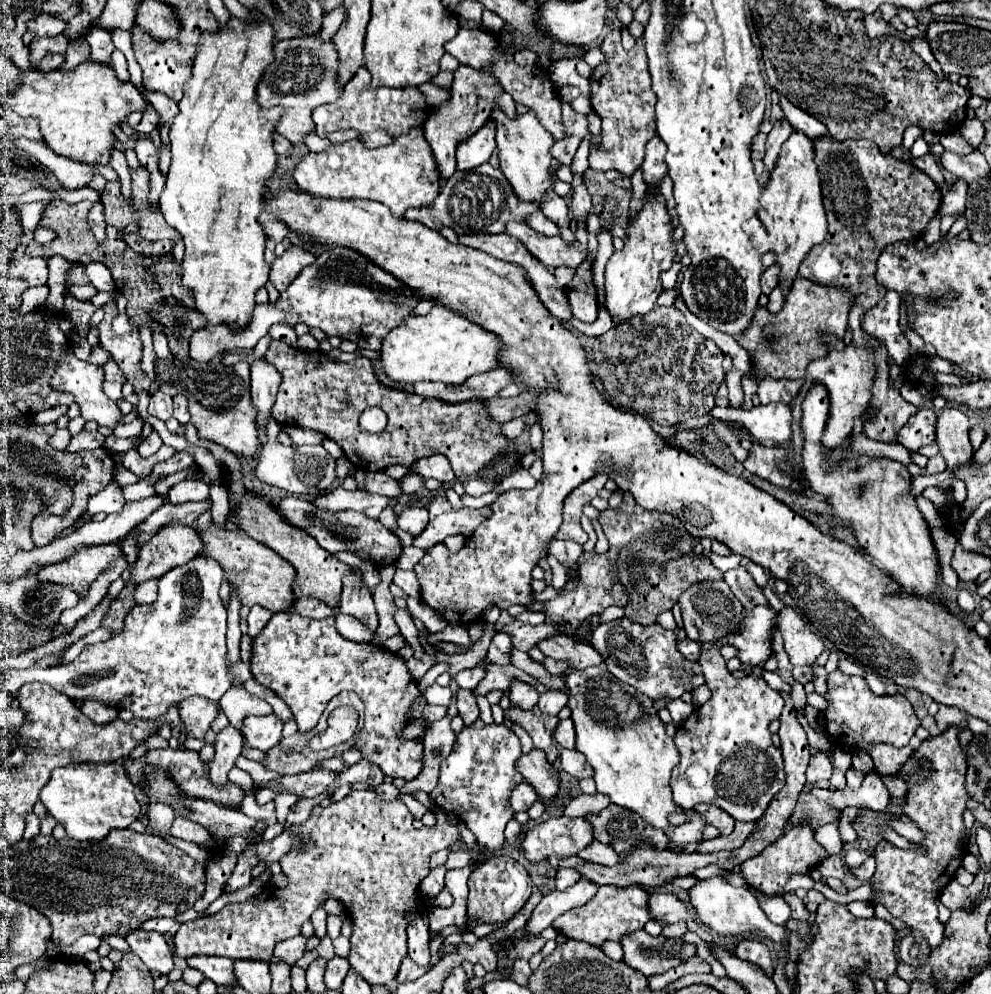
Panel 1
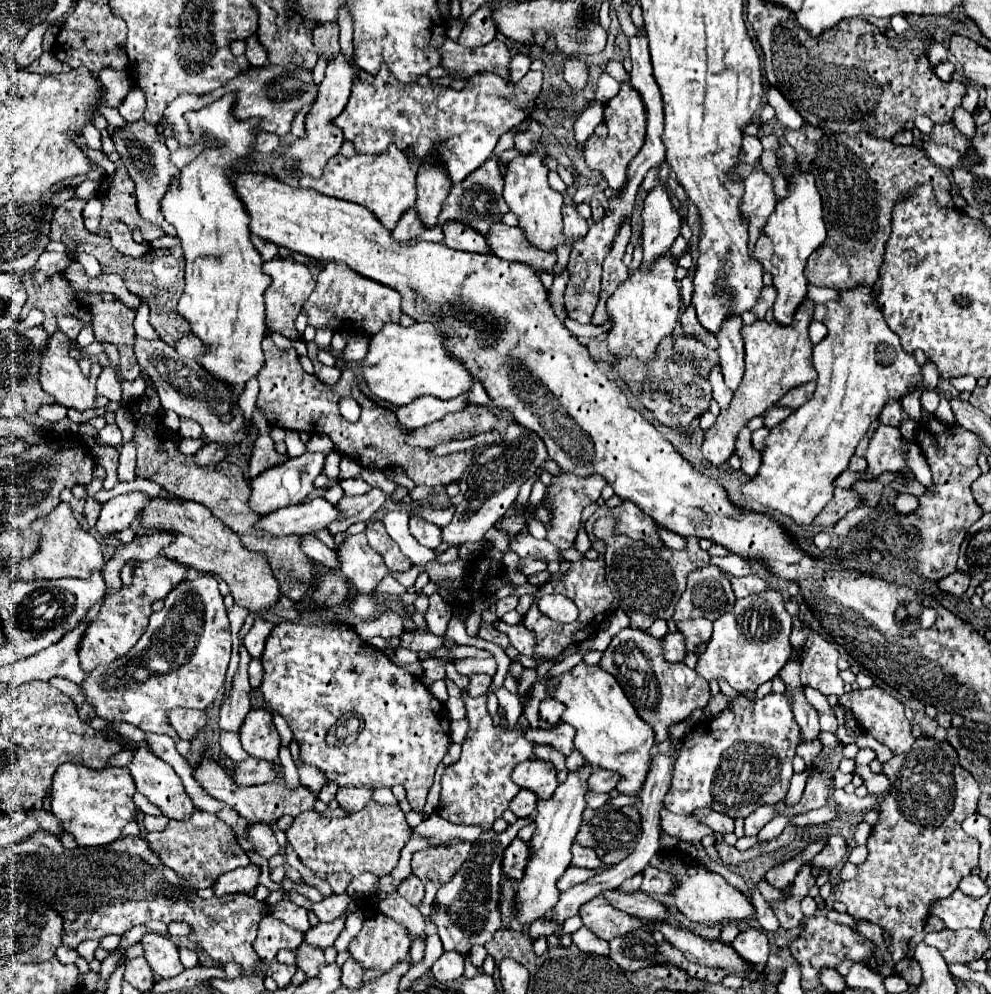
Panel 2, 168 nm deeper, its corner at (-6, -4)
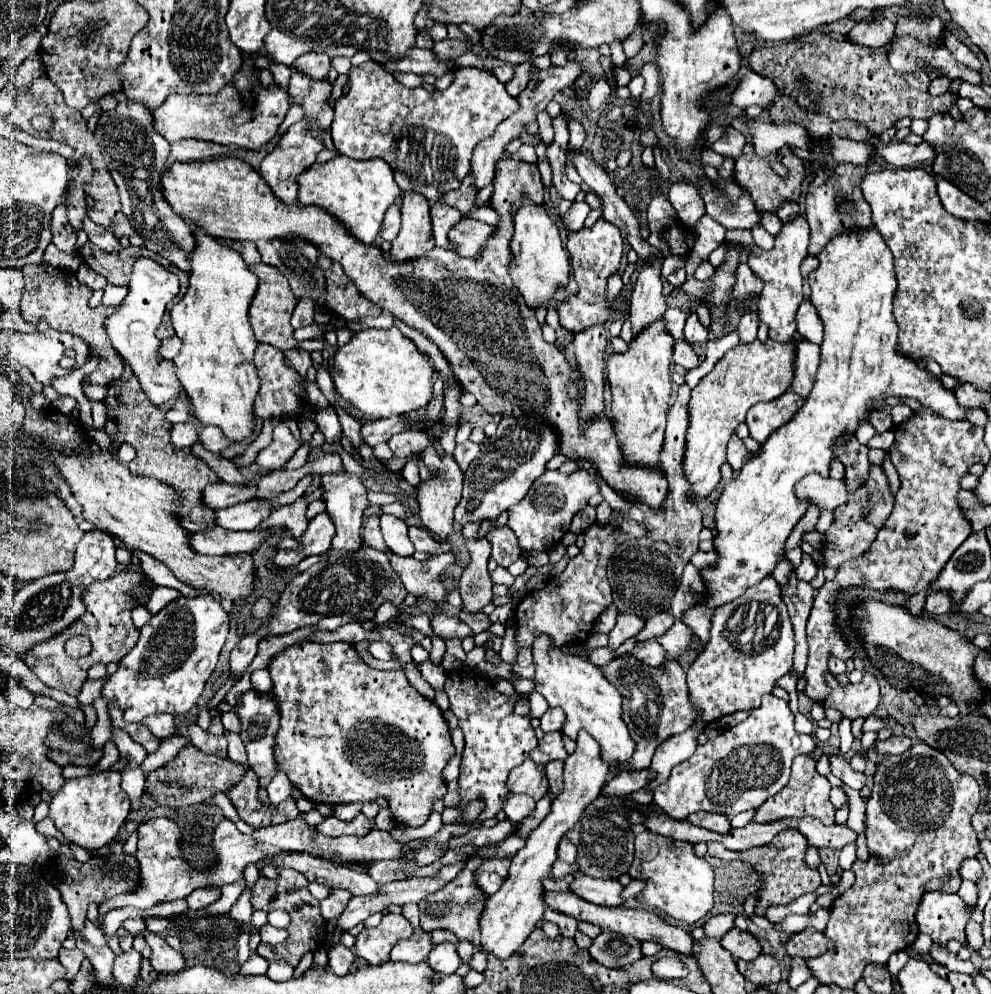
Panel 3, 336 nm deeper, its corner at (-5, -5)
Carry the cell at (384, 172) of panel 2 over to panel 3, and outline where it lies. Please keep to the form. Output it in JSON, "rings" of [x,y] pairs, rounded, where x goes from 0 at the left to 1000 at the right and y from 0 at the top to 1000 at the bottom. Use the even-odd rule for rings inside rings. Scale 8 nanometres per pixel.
{"rings":[[[349,156],[333,160],[329,166],[317,164],[301,176],[301,202],[307,208],[321,208],[341,220],[349,232],[367,246],[375,246],[385,228],[385,216],[404,198],[404,188],[398,182],[396,170],[385,160],[361,162]]]}

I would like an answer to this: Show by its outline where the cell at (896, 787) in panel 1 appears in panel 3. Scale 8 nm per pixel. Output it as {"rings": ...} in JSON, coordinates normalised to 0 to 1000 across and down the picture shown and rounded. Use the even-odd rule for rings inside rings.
{"rings":[[[838,758],[836,764],[838,764],[838,778],[840,778],[842,782],[846,782],[854,792],[864,794],[864,796],[868,796],[868,794],[872,792],[874,780],[872,780],[872,778],[864,778],[864,776],[858,772],[856,764],[852,764],[852,762],[848,762],[848,760],[842,760],[842,758]]]}

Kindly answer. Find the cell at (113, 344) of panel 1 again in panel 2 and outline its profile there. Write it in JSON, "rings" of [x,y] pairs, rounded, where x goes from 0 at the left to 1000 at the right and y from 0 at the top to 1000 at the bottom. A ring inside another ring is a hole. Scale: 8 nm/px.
{"rings":[[[31,271],[29,274],[25,274],[22,279],[27,295],[27,302],[21,314],[23,320],[26,319],[27,312],[32,311],[32,308],[37,308],[37,311],[43,312],[45,318],[58,320],[60,330],[72,343],[77,342],[86,326],[94,326],[98,342],[112,344],[114,348],[118,348],[120,358],[122,358],[122,376],[124,376],[124,380],[126,382],[136,382],[136,380],[142,378],[142,370],[140,370],[140,364],[136,360],[136,330],[134,330],[136,314],[132,310],[126,308],[122,302],[108,304],[97,295],[77,294],[62,276],[55,276],[55,280],[51,280],[51,284],[47,284],[43,288],[35,288],[31,284],[33,274],[35,273]]]}

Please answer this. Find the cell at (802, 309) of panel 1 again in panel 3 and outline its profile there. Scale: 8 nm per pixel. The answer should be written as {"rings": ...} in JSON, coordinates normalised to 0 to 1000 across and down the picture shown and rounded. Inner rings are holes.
{"rings":[[[765,341],[755,347],[745,347],[743,351],[737,351],[723,367],[720,371],[698,391],[698,399],[694,403],[694,415],[696,415],[696,428],[692,434],[692,448],[690,448],[690,480],[696,486],[696,500],[698,502],[710,502],[714,500],[723,488],[727,486],[727,468],[733,464],[733,446],[737,438],[741,438],[745,426],[751,424],[753,413],[761,409],[767,403],[779,403],[785,397],[789,397],[801,379],[801,345],[785,345],[775,341],[773,345],[767,345]]]}

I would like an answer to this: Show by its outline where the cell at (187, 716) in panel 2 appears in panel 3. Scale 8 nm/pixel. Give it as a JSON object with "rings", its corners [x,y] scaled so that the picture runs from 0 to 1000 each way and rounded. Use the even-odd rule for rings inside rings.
{"rings":[[[159,717],[159,719],[149,719],[147,723],[141,725],[145,731],[149,731],[149,735],[159,741],[159,743],[170,743],[174,741],[176,735],[176,721],[170,717]]]}

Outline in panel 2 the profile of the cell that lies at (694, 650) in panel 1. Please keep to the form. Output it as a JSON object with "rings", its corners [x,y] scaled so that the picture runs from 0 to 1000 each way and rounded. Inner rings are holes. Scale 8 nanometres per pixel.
{"rings":[[[687,636],[673,638],[671,640],[671,662],[675,666],[689,666],[693,660],[693,650],[691,650],[691,640]]]}

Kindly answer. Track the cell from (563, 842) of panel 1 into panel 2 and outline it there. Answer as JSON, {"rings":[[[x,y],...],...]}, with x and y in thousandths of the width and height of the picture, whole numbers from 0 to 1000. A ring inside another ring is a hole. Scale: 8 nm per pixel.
{"rings":[[[520,843],[520,847],[516,847],[516,851],[510,855],[508,877],[514,883],[526,885],[528,879],[530,879],[530,871],[532,871],[534,863],[536,863],[536,851],[534,851],[534,847],[530,847],[526,843]]]}

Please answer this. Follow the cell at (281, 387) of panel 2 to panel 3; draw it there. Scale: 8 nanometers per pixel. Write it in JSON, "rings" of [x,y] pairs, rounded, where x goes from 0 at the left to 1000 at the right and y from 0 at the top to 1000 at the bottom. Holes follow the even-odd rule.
{"rings":[[[260,347],[258,357],[256,357],[256,367],[258,367],[260,379],[262,379],[262,393],[256,403],[258,420],[262,420],[262,422],[268,422],[268,420],[285,422],[289,418],[305,420],[311,413],[311,407],[305,405],[301,399],[301,393],[305,389],[305,381],[299,375],[299,371],[289,369],[285,353],[281,353],[279,349],[272,349],[272,347]]]}

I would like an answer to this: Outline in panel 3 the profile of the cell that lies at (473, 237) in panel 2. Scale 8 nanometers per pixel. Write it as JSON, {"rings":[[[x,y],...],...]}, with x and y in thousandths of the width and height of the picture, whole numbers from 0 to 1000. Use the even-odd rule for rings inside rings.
{"rings":[[[440,202],[434,208],[434,220],[436,220],[436,236],[440,242],[440,248],[456,251],[456,246],[452,242],[452,232],[454,232],[454,228],[458,228],[458,224],[462,224],[466,220],[464,212],[446,202]]]}

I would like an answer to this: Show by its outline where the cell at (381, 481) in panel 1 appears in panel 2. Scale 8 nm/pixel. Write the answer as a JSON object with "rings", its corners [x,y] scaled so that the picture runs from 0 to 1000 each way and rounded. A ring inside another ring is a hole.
{"rings":[[[374,491],[370,497],[364,499],[346,499],[342,503],[342,513],[346,513],[346,521],[334,525],[334,529],[330,529],[330,533],[338,539],[346,533],[350,533],[354,527],[358,525],[370,525],[372,519],[376,519],[391,503],[391,497],[384,491]]]}

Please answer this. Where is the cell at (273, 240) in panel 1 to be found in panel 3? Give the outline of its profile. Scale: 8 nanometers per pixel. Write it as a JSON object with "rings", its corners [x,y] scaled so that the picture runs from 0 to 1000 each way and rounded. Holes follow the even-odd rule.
{"rings":[[[234,242],[234,248],[244,257],[244,261],[250,265],[250,267],[256,267],[256,265],[262,265],[262,257],[260,257],[260,251],[254,242]]]}

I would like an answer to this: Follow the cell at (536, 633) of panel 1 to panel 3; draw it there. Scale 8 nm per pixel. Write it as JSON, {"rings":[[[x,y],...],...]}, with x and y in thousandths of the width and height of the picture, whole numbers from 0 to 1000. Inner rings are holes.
{"rings":[[[438,617],[434,619],[434,631],[438,633],[438,637],[446,643],[452,643],[452,641],[462,641],[462,643],[468,643],[472,639],[478,639],[474,637],[474,633],[470,633],[466,629],[466,625],[462,621],[452,621],[452,619],[446,619],[446,617]]]}

